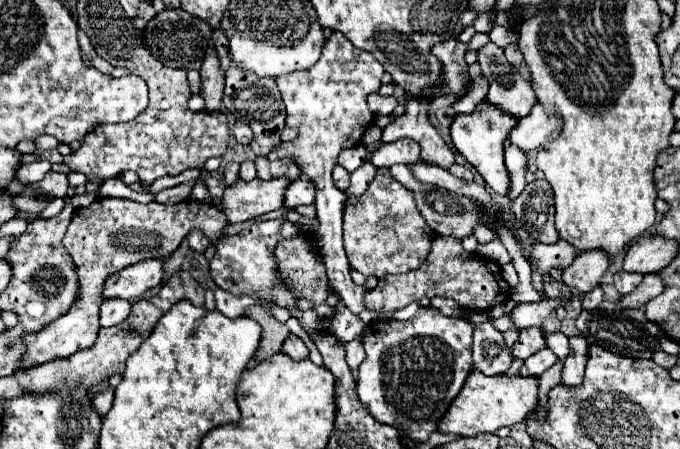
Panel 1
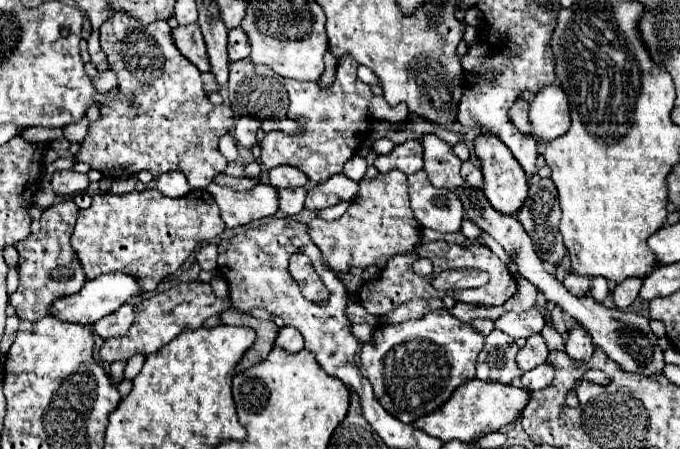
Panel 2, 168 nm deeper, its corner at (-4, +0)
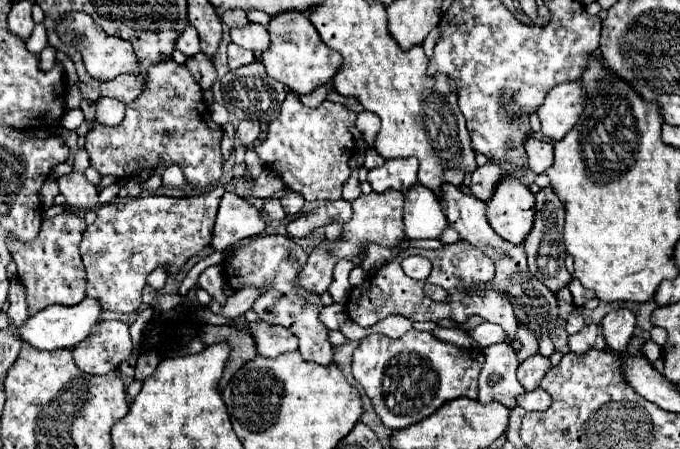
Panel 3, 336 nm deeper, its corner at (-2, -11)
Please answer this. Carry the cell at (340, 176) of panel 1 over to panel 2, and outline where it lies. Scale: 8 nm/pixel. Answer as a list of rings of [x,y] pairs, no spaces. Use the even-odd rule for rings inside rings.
[[[345,174],[331,176],[327,182],[313,186],[307,192],[305,210],[323,210],[329,206],[335,206],[341,200],[351,202],[357,192],[359,192],[359,184],[349,180]]]

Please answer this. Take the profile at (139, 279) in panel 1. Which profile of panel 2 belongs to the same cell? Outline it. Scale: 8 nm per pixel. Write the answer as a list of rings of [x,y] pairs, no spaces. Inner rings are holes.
[[[123,272],[103,274],[97,280],[87,280],[85,286],[77,294],[71,294],[67,298],[59,298],[57,302],[53,302],[51,308],[49,308],[49,314],[55,316],[61,322],[93,326],[97,320],[115,312],[121,304],[125,304],[127,300],[131,300],[133,296],[139,296],[139,294],[141,294],[141,290],[139,290],[139,280],[137,278],[133,278],[129,274],[123,274]]]

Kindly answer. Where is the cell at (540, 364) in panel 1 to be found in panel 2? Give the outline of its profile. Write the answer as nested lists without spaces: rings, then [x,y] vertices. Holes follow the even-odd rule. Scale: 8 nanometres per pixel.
[[[539,364],[537,368],[523,374],[521,384],[527,392],[535,392],[535,390],[547,388],[551,384],[551,380],[553,380],[553,368],[549,364]]]

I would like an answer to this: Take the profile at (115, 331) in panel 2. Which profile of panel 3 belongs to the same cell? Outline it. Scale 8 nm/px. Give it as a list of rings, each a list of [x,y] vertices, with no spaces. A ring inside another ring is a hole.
[[[103,321],[89,339],[73,347],[75,363],[91,373],[105,375],[115,371],[133,351],[129,325],[123,321]]]

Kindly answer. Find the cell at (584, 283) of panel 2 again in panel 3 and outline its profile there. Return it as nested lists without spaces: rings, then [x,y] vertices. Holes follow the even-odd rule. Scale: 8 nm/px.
[[[573,307],[571,315],[567,317],[567,325],[565,325],[567,333],[577,333],[577,331],[583,329],[583,325],[585,325],[585,323],[583,323],[583,315],[581,315],[579,307]]]

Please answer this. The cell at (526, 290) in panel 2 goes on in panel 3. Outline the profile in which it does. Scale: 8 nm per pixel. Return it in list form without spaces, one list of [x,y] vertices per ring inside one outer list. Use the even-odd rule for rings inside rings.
[[[519,323],[517,339],[522,343],[521,349],[517,352],[519,363],[522,363],[527,357],[538,353],[538,342],[535,338],[535,333],[529,327],[529,323]]]

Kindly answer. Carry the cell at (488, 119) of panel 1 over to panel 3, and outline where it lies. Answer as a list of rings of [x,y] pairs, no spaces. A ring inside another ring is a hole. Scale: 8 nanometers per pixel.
[[[505,175],[487,201],[489,225],[497,235],[515,245],[523,243],[527,231],[531,231],[533,213],[535,195],[515,175]]]

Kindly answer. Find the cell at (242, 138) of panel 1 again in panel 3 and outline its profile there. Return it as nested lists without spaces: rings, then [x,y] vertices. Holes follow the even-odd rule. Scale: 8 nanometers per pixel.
[[[241,121],[237,127],[237,139],[245,147],[249,147],[259,137],[259,133],[261,133],[261,129],[259,129],[259,123],[255,123],[255,121]]]

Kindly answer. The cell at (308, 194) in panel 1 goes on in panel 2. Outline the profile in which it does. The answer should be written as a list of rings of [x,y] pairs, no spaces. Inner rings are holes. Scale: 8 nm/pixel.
[[[305,188],[277,190],[277,194],[279,194],[279,210],[283,210],[285,214],[293,216],[293,214],[299,214],[303,210],[305,196],[307,196],[307,190]]]

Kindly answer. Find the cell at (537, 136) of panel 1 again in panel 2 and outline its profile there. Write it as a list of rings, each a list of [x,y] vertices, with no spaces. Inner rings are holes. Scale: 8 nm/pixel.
[[[557,84],[541,88],[531,100],[529,118],[533,124],[533,132],[543,140],[551,142],[553,138],[565,134],[569,130],[569,100],[563,94],[563,88]]]

